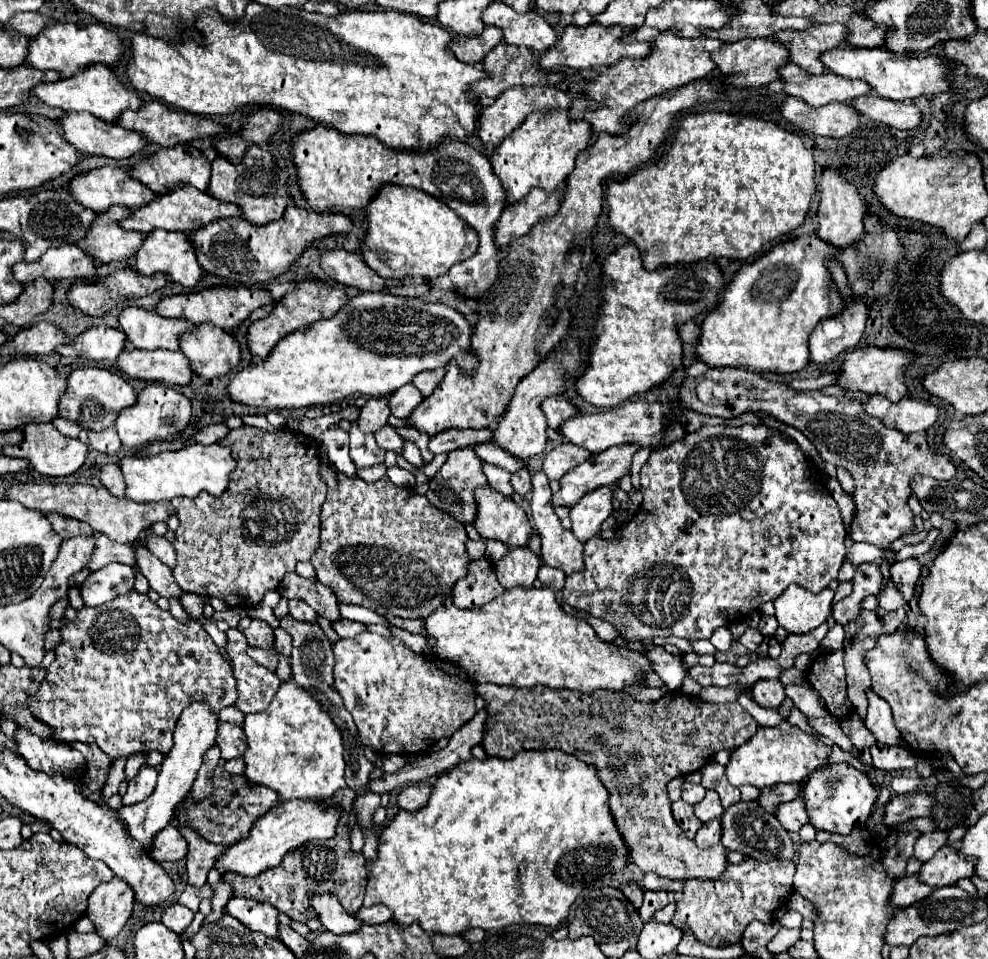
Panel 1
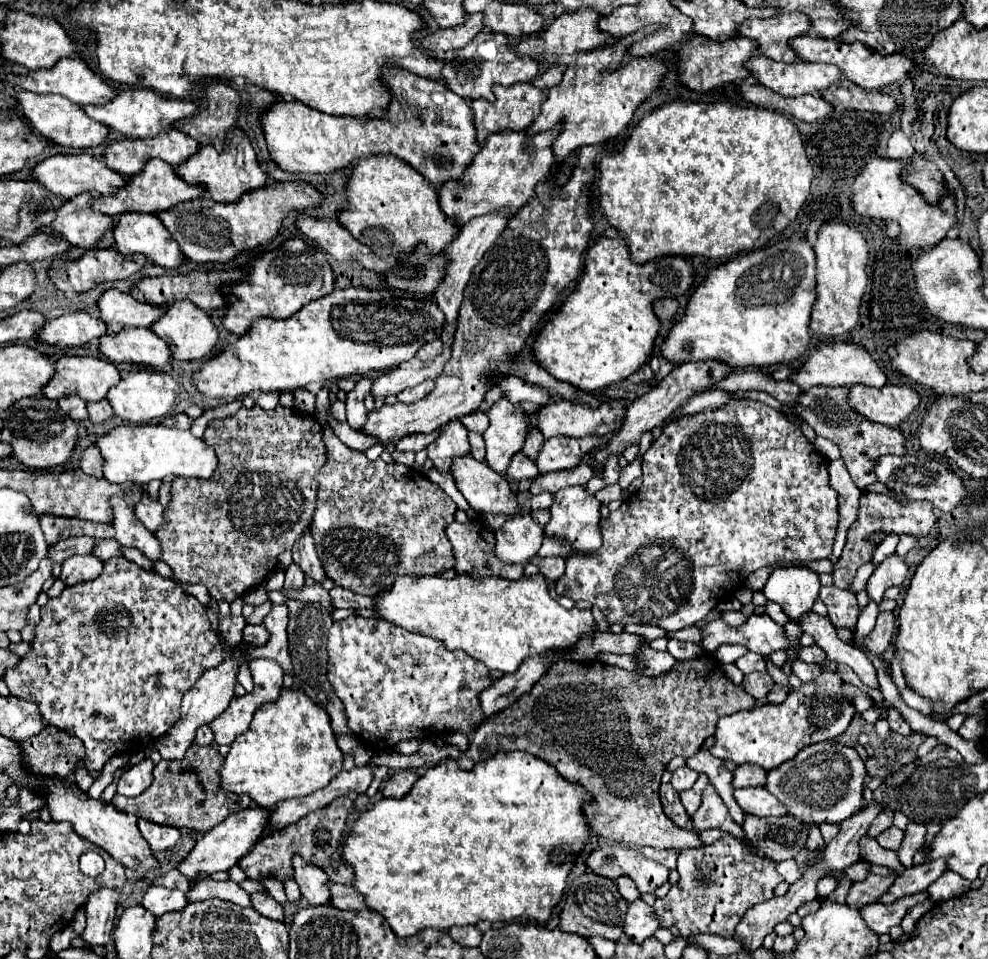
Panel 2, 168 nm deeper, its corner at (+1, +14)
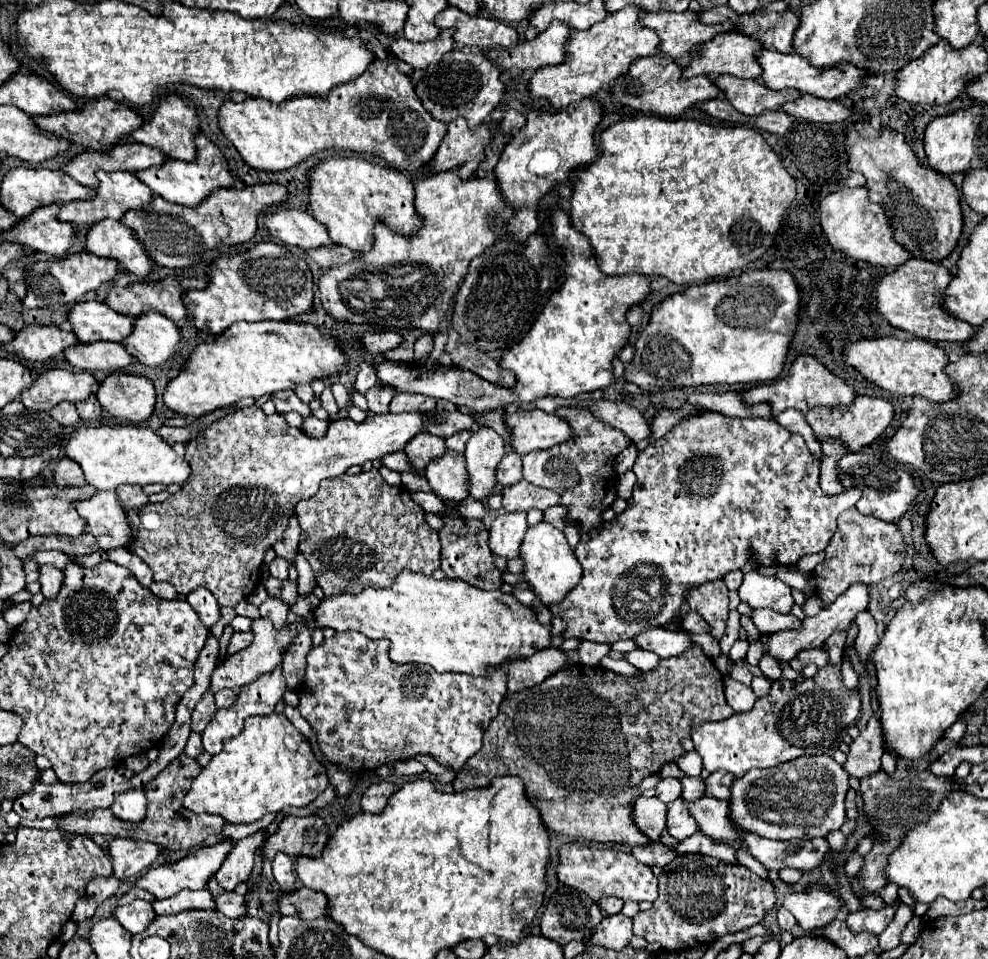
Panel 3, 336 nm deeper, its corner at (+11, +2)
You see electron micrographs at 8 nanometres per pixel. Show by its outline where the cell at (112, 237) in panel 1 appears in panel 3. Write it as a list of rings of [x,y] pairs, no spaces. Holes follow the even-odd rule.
[[[49,204],[37,208],[33,214],[23,218],[15,228],[3,234],[3,240],[29,246],[37,252],[47,252],[55,258],[69,254],[71,246],[77,242],[75,226],[61,222],[57,218],[61,204]]]

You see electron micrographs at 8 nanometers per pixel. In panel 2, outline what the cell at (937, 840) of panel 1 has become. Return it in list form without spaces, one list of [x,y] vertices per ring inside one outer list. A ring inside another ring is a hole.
[[[907,824],[905,828],[905,836],[903,836],[903,842],[897,850],[897,856],[899,856],[899,862],[905,866],[905,868],[911,868],[913,866],[913,854],[925,844],[925,826],[921,824]]]

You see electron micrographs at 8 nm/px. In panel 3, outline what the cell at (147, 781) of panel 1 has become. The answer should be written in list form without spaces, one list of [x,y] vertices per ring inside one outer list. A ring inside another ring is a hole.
[[[141,788],[141,790],[129,790],[129,794],[121,794],[121,798],[113,802],[111,812],[121,820],[141,822],[145,818],[145,808],[147,800],[145,800],[145,790]]]

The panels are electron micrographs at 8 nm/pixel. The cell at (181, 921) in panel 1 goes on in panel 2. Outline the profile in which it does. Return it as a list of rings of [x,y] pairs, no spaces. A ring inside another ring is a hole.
[[[149,886],[149,890],[141,900],[141,906],[153,916],[163,916],[165,912],[181,910],[183,904],[187,904],[187,898],[183,892],[167,890],[163,886]]]

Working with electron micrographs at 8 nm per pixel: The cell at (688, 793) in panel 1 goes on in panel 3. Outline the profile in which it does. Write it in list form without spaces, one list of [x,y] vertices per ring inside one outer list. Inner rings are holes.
[[[663,778],[663,780],[655,786],[655,790],[657,790],[657,798],[659,798],[661,802],[669,804],[669,802],[673,802],[673,800],[677,800],[677,798],[681,796],[683,786],[681,786],[681,782],[679,782],[677,778]]]

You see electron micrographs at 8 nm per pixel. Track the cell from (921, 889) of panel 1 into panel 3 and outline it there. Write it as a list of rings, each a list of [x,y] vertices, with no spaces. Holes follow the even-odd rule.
[[[813,890],[809,894],[789,894],[783,900],[783,906],[797,918],[799,926],[805,932],[815,932],[821,926],[827,926],[839,916],[839,912],[847,910],[845,900],[827,890]]]

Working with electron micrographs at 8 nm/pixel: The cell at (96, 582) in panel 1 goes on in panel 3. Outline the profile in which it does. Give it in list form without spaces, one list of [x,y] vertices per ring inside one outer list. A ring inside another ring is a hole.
[[[45,564],[45,566],[41,566],[39,572],[41,572],[41,578],[39,578],[39,582],[41,582],[41,592],[45,594],[45,598],[47,598],[47,600],[49,600],[49,598],[57,598],[59,590],[61,590],[61,586],[63,586],[63,580],[65,580],[63,570],[57,570],[55,566]]]

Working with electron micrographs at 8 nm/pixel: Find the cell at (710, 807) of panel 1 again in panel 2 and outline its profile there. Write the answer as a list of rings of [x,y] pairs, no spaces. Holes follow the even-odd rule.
[[[699,774],[693,788],[689,788],[685,792],[679,792],[679,798],[681,798],[681,802],[683,802],[689,816],[693,816],[695,810],[701,806],[701,792],[703,792],[703,786],[707,786],[707,782],[709,782],[709,778],[705,774]]]

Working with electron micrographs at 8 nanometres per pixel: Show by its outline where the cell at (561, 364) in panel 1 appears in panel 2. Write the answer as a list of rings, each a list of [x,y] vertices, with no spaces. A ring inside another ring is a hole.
[[[507,398],[497,400],[489,410],[489,428],[483,432],[487,446],[487,464],[499,474],[505,474],[509,460],[523,446],[527,434],[527,416],[521,406],[513,406]]]

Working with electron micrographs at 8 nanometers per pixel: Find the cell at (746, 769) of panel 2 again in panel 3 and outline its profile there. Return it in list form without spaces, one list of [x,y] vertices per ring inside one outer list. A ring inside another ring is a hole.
[[[717,770],[713,772],[707,780],[705,780],[705,786],[707,786],[707,796],[713,796],[713,798],[721,798],[721,800],[729,800],[729,786],[733,786],[733,774],[725,772],[725,770]]]

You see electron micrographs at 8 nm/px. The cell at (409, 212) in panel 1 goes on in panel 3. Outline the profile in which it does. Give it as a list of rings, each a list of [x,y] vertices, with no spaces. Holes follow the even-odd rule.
[[[329,158],[311,170],[309,192],[311,214],[327,228],[331,240],[361,254],[373,248],[373,226],[377,222],[391,226],[401,236],[413,236],[421,228],[421,216],[417,216],[413,204],[411,180],[403,172],[383,164],[361,158]]]

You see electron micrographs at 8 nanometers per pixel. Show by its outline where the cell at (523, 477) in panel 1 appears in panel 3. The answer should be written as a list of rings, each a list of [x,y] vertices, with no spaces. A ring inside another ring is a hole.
[[[507,452],[497,466],[497,482],[501,486],[511,486],[511,484],[517,484],[519,480],[523,480],[521,456],[517,456],[515,452]]]

